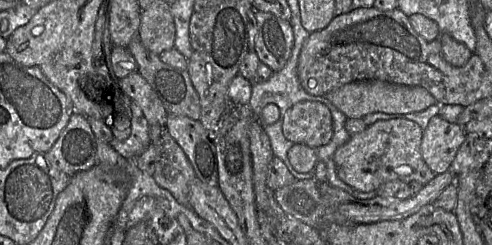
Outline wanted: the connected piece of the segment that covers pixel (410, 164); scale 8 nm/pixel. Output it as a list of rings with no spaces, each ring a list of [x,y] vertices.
[[[408,119],[380,120],[349,138],[334,153],[338,177],[361,192],[377,192],[386,182],[400,180],[417,181],[427,185],[436,174],[422,157],[421,142],[424,131]]]

